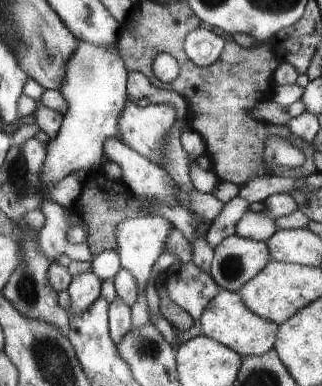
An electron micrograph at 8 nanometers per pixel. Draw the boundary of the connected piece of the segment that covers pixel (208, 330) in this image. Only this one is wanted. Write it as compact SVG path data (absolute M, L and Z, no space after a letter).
M223 290L207 304L200 317L203 335L230 347L240 356L266 354L277 345L278 324L252 312L239 292Z

